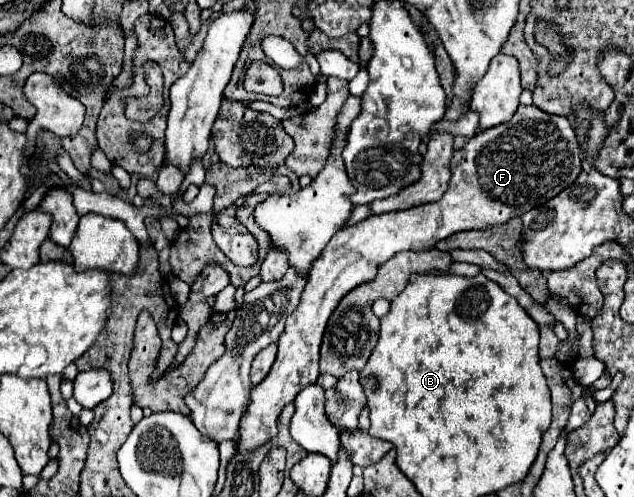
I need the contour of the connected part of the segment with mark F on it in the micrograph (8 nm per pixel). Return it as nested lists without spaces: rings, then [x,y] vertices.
[[[519,105],[517,113],[513,115],[511,121],[501,123],[493,129],[485,129],[485,133],[477,133],[473,135],[463,149],[453,153],[451,159],[451,179],[449,179],[449,189],[445,191],[445,195],[435,201],[435,203],[425,203],[413,209],[405,209],[405,211],[393,211],[393,213],[381,213],[381,215],[371,215],[365,221],[359,221],[355,225],[349,225],[345,229],[341,229],[341,233],[337,233],[327,247],[323,249],[321,257],[313,263],[313,269],[309,271],[307,277],[307,285],[301,293],[301,303],[297,305],[297,309],[287,317],[285,323],[285,331],[279,337],[279,351],[277,351],[277,359],[269,371],[269,375],[251,389],[251,403],[247,407],[247,411],[241,417],[241,437],[239,437],[239,451],[253,451],[255,447],[261,447],[263,443],[267,443],[271,437],[277,435],[277,417],[281,413],[281,409],[293,401],[297,397],[297,393],[315,383],[319,377],[319,365],[317,365],[317,357],[319,357],[319,345],[321,345],[321,337],[323,331],[327,327],[327,321],[331,317],[331,313],[335,311],[335,307],[339,305],[339,301],[357,285],[371,281],[377,275],[377,269],[381,263],[389,261],[389,257],[401,253],[401,251],[427,251],[433,249],[437,241],[459,233],[459,231],[467,231],[471,229],[485,229],[491,225],[503,225],[513,217],[519,217],[527,211],[531,211],[533,207],[539,207],[543,203],[547,203],[549,199],[553,199],[555,195],[559,195],[563,189],[567,189],[569,185],[575,183],[577,175],[581,173],[581,149],[577,145],[577,137],[573,133],[573,127],[569,123],[567,117],[559,117],[559,115],[549,115],[543,113],[541,109],[537,109],[535,105]]]

